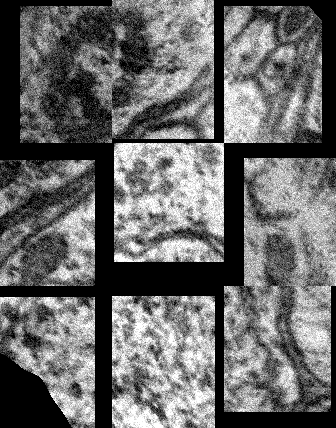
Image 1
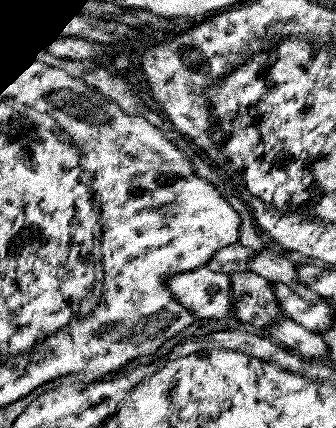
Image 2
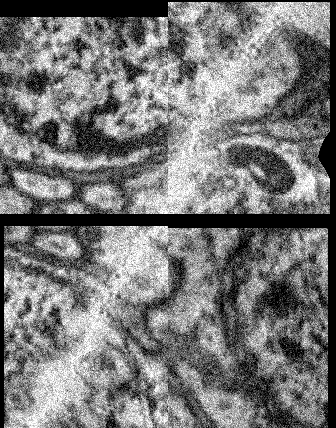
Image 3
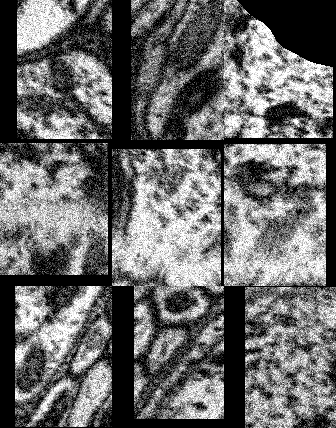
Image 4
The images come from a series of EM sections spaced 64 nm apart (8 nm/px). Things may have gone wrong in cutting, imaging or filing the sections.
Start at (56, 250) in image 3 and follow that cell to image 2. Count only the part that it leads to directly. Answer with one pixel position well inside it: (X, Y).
(289, 334)

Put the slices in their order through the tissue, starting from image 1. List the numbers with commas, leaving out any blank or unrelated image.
1, 2, 4, 3

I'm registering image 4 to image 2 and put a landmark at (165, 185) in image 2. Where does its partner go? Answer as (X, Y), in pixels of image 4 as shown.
(151, 174)

